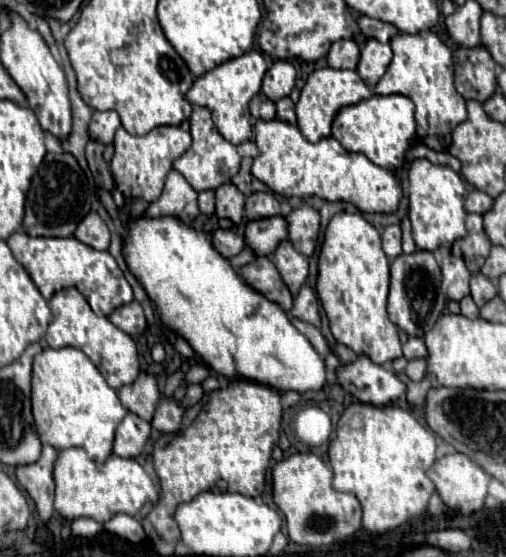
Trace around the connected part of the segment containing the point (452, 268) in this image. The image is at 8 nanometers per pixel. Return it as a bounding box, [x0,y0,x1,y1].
[441,255,471,301]

